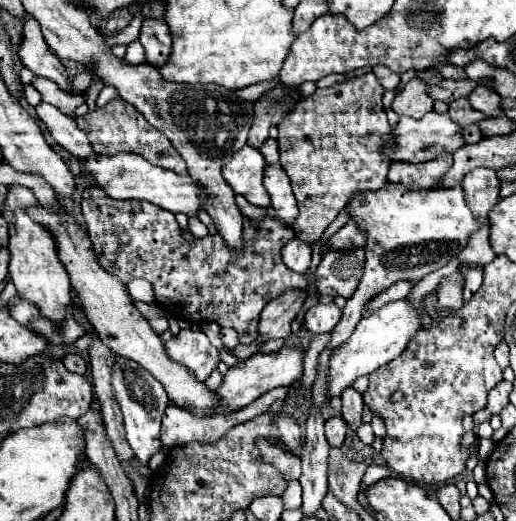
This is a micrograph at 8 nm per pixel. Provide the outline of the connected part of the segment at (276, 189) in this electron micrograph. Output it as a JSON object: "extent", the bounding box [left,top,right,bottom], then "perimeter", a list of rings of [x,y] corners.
{"extent":[264,162,298,226],"perimeter":[[[266,162],[264,186],[272,198],[272,208],[276,212],[276,218],[290,226],[296,220],[298,208],[296,208],[296,200],[292,194],[290,180],[288,180],[284,168],[280,166],[280,162],[274,162],[274,164]]]}

